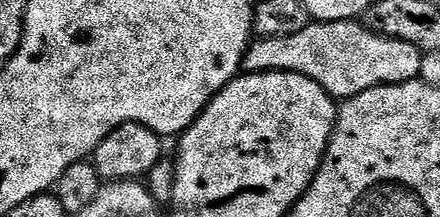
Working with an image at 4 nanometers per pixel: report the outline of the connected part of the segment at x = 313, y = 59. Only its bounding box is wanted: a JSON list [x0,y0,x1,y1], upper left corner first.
[242,20,422,97]

